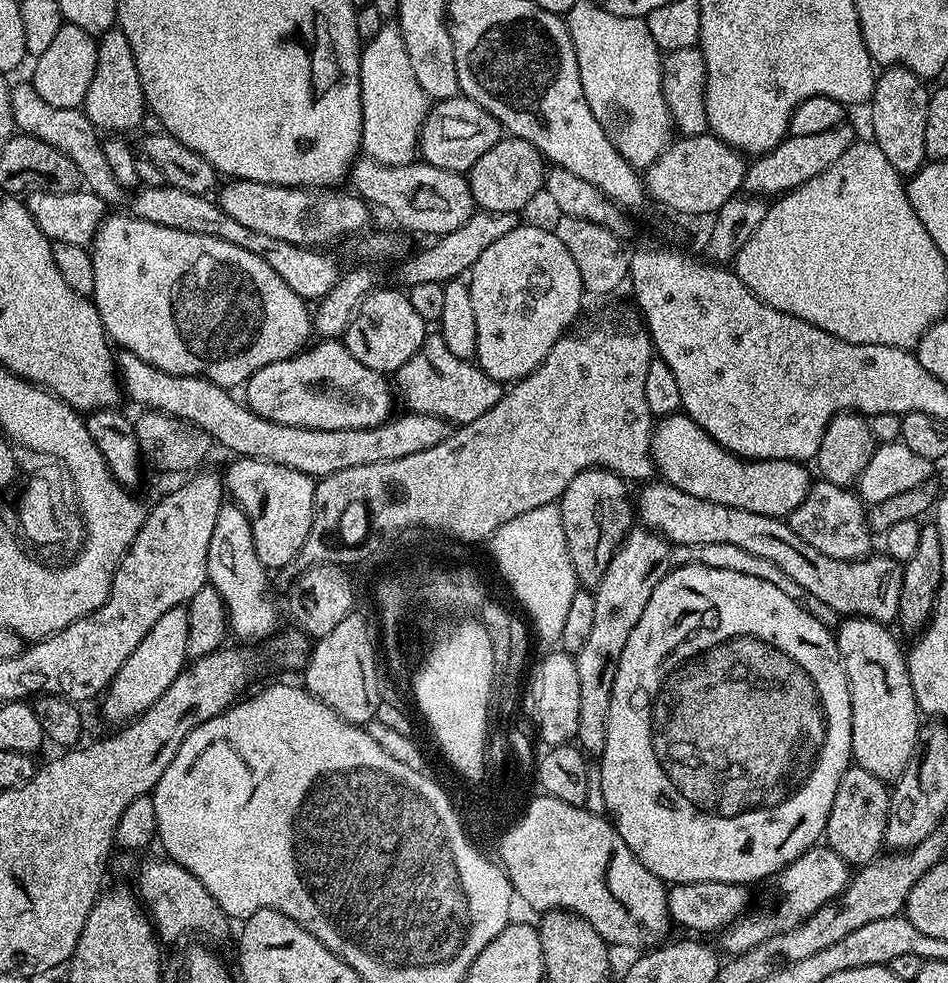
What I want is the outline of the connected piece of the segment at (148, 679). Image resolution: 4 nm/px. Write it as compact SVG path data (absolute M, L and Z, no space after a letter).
M181 606L166 610L158 622L154 622L154 627L142 642L134 649L134 654L122 662L122 670L113 678L103 693L104 716L112 726L120 726L125 722L131 722L136 717L141 716L147 708L154 706L162 694L166 694L166 689L170 687L170 682L178 678L180 671L189 663L190 657L186 650L186 644L190 635L190 618L187 607Z

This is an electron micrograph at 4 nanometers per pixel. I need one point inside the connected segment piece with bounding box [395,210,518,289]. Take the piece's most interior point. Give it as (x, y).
(458, 251)

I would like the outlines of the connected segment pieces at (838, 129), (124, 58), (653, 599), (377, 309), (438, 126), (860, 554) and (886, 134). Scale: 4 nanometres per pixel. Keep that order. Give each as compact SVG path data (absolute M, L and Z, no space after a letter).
M838 124L830 130L822 130L822 134L785 136L783 142L774 146L774 150L755 157L749 163L744 175L743 191L754 196L779 198L785 192L791 192L792 189L810 182L810 178L818 178L818 174L830 170L830 166L834 166L834 162L838 162L838 158L842 158L842 154L846 154L846 150L850 150L850 146L857 139L850 124Z
M117 26L99 37L96 53L98 63L94 70L94 78L90 82L90 90L86 90L82 110L101 133L128 134L124 132L138 127L144 116L146 117L144 91L138 78L138 66L134 62L134 50L130 50L126 34Z
M682 564L669 570L662 582L654 586L654 594L650 594L638 626L630 630L622 658L618 658L606 722L606 746L598 757L607 815L638 862L669 885L709 880L752 886L755 880L775 877L807 848L817 847L830 818L830 806L834 806L834 794L838 794L838 782L842 782L842 774L852 763L850 686L833 629L818 622L794 598L762 578L701 564Z
M395 287L379 288L369 292L368 297L362 301L356 317L344 331L342 343L354 358L358 358L358 362L362 362L362 366L370 366L370 370L375 372L396 374L423 346L426 321L418 318L418 313L414 311L414 306L410 306L403 291Z
M463 94L454 98L435 101L428 109L428 116L420 128L419 155L423 163L438 166L438 170L450 170L466 174L502 138L499 122L478 102Z
M820 478L813 483L802 506L786 517L786 522L790 530L794 530L802 542L810 542L814 550L822 550L822 554L830 554L830 558L839 560L862 560L874 552L874 533L868 526L868 513L869 509L855 491Z
M888 66L877 75L876 89L870 94L872 100L871 139L882 150L884 163L901 177L911 178L926 163L926 110L930 88L908 68Z

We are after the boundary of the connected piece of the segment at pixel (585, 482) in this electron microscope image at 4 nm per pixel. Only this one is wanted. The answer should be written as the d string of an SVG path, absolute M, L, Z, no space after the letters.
M587 468L566 486L558 501L562 514L562 530L566 534L566 546L570 550L570 562L574 566L577 585L594 590L610 566L610 558L620 549L624 537L634 524L634 504L628 500L628 488L623 476L606 468Z

